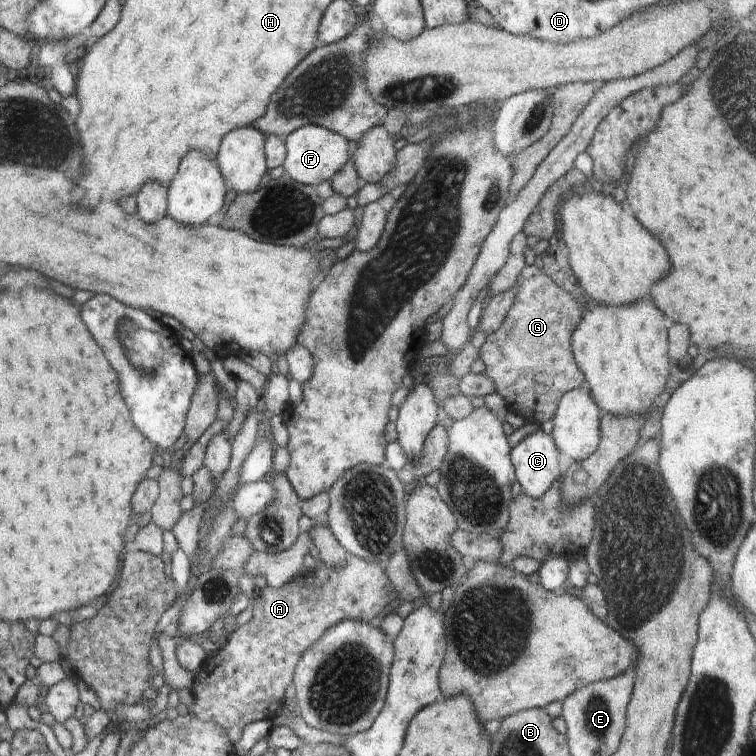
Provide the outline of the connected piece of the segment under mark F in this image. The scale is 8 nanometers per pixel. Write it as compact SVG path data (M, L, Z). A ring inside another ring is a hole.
M304 125L285 137L287 154L283 164L285 172L296 182L318 186L320 182L330 181L332 176L349 159L349 140L320 125Z

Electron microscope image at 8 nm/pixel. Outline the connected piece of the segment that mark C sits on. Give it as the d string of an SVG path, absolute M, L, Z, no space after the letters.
M539 429L511 448L516 481L529 498L536 500L563 473L564 460L551 434Z

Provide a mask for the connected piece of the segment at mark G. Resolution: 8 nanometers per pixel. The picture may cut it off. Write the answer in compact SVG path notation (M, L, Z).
M539 265L525 266L520 273L519 279L517 280L517 288L516 288L516 300L514 300L514 304L512 304L512 308L508 310L508 314L502 323L502 326L496 330L496 332L492 332L492 334L487 334L486 340L484 344L482 344L479 350L479 358L484 363L484 374L492 379L494 382L495 392L500 394L501 398L504 400L506 408L510 414L510 416L518 421L525 421L530 423L538 423L544 424L544 422L548 422L548 420L552 420L554 418L558 402L560 397L566 392L570 392L570 390L574 390L574 388L580 388L586 384L585 376L582 374L580 368L576 364L576 360L574 358L572 349L571 349L571 338L572 332L578 328L578 324L582 322L582 316L584 316L584 312L580 310L580 302L578 302L575 297L569 293L567 290L564 290L556 284L548 276L548 274L544 274L544 270Z

